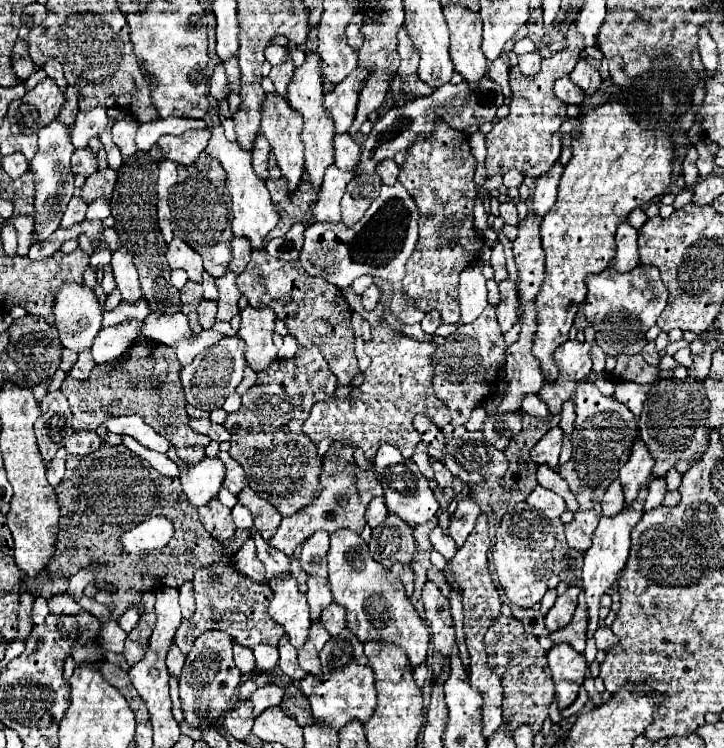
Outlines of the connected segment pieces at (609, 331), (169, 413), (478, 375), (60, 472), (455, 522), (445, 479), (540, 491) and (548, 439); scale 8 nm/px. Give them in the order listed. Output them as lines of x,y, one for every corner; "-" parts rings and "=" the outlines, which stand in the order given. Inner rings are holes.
636,266
626,274
602,270
586,278
588,296
584,302
584,316
596,330
596,344
612,356
640,354
646,346
646,332
666,308
668,290
662,286
660,274
654,266
=
132,344
116,362
110,362
110,366
94,366
84,382
68,376
62,382
60,390
72,408
74,430
96,430
108,416
138,414
176,448
204,448
208,444
208,438
200,438
200,434
194,434
194,430
186,426
188,414
184,410
186,400
180,382
180,362
176,358
176,352
164,344
=
486,306
486,310
472,324
460,324
456,332
444,338
432,356
434,364
434,392
444,406
448,406
452,416
452,426
462,426
470,420
470,414
496,390
498,372
504,368
506,342
496,320
496,308
=
60,448
50,464
46,464
46,478
52,486
58,486
64,478
64,462
66,462
66,450
=
464,498
462,502
458,502
458,508
450,520
450,536
458,548
464,544
468,534
474,530
478,516
480,516
480,508
476,506
476,502
472,502
470,498
=
434,460
432,468
434,468
434,480
438,482
440,488
446,488
452,484
452,474
448,472
448,468
440,460
=
536,486
530,492
530,496
528,496
526,502
532,504
534,508
542,510
548,518
558,518
564,512
564,508
566,508
564,500
556,492
552,492
552,490
544,488
544,486
=
550,428
540,442
530,450
530,456
536,464
548,464
552,468
558,468
558,456
560,456
560,446
562,446
562,428

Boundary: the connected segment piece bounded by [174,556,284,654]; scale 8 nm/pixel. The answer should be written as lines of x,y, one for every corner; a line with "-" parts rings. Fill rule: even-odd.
234,556
220,560
212,566
200,568
194,574
194,592
196,592
196,612
190,620
182,620
176,630
176,644
184,654
192,650
194,640
206,630
224,630
228,632
240,646
254,648
258,644
278,646
284,636
284,628
276,624
268,616
268,604
272,600
272,590
268,584
252,582
248,576
240,574
234,566

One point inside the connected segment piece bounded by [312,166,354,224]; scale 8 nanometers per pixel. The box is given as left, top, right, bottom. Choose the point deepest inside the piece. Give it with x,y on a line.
327,208

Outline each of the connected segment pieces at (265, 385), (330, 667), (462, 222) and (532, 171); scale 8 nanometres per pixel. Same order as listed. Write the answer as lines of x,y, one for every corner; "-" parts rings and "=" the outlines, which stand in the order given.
318,346
300,348
290,360
274,360
268,370
258,374
256,384
242,396
242,406
238,412
226,416
224,428
232,434
230,456
240,462
246,472
250,488
264,500
268,500
282,516
292,516
296,510
306,508
320,492
320,472
322,460
316,454
316,446
302,432
302,422
308,418
314,402
332,398
336,390
336,376
330,372
=
344,628
336,638
330,638
320,652
322,672
328,672
324,676
324,682
320,682
316,676
306,676
300,680
300,688
310,700
314,720
318,724
324,724
328,730
340,732
352,720
366,724
374,714
376,708
374,676
368,666
368,660
364,658
362,648
364,646
356,640
356,636
352,636
352,632
=
434,118
434,134
416,140
406,150
406,162
400,166
400,182
414,196
420,210
420,238
412,258
406,262
406,276
402,280
404,294
422,312
438,310
442,322
456,324
460,320
458,308
458,274
468,262
478,260
478,250
484,244
482,232
474,230
472,208
476,198
476,184
472,180
476,158
468,146
468,134
456,130
=
574,20
566,34
566,48
558,50
550,58
544,58
542,70
536,76
520,74
518,66
510,68
510,88
512,88
510,114
506,118
500,118
494,124
494,128
486,134
486,148
488,148
484,164
486,178
492,178
494,174
506,174
508,170
518,170
520,174
536,180
554,166
562,146
560,124
566,118
566,104
560,102
560,98
556,98
552,88
556,78
568,76
572,72
582,50
584,50
584,36
580,36

